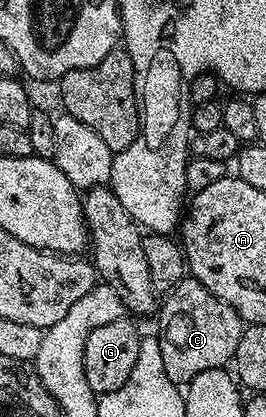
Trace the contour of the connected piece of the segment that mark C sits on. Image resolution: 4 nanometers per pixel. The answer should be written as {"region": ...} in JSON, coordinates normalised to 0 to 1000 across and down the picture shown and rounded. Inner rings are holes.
{"region":[[[714,662],[654,686],[624,715],[628,727],[617,734],[609,727],[590,753],[613,789],[594,803],[609,871],[635,911],[688,930],[756,892],[850,880],[880,861],[891,815],[906,815],[921,775],[876,736],[846,729],[846,719],[801,710],[771,681]]]}

